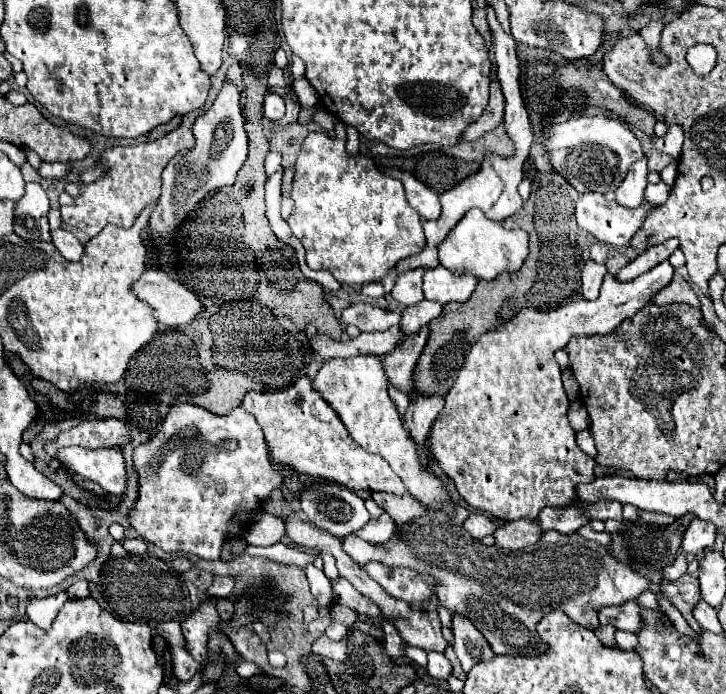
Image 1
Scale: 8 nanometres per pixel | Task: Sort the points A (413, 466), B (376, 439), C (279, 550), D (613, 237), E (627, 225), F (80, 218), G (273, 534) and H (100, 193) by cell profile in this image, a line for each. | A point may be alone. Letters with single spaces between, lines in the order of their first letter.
A B
C
D E
F H
G

